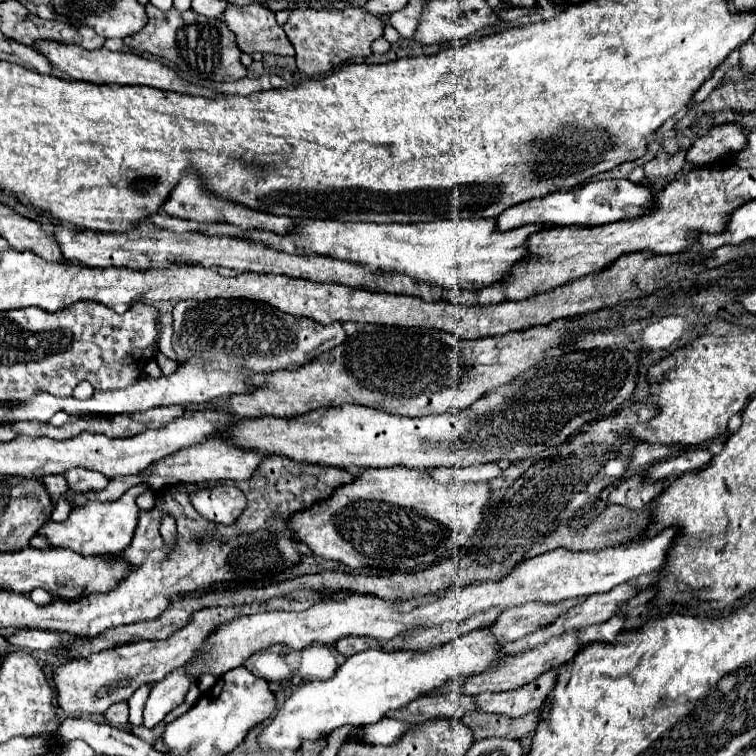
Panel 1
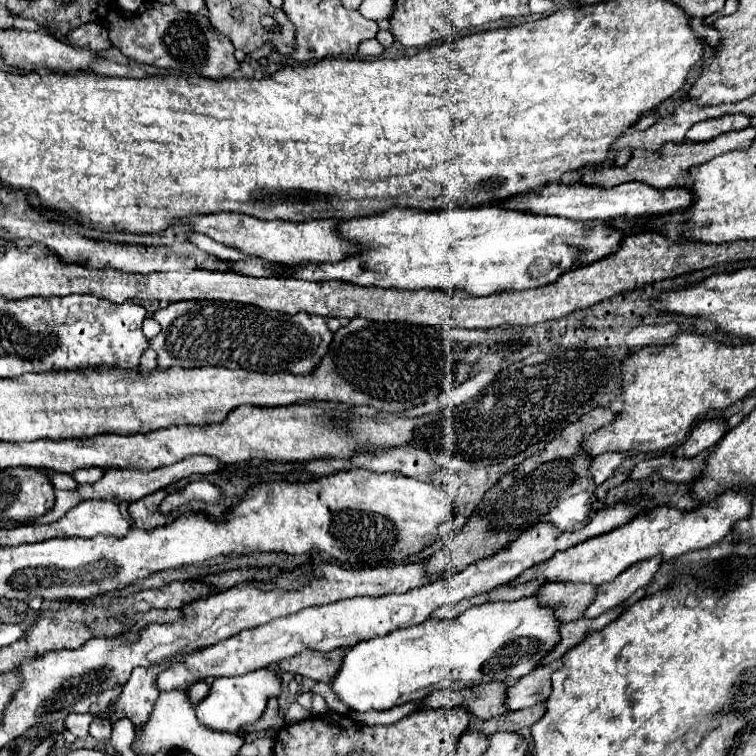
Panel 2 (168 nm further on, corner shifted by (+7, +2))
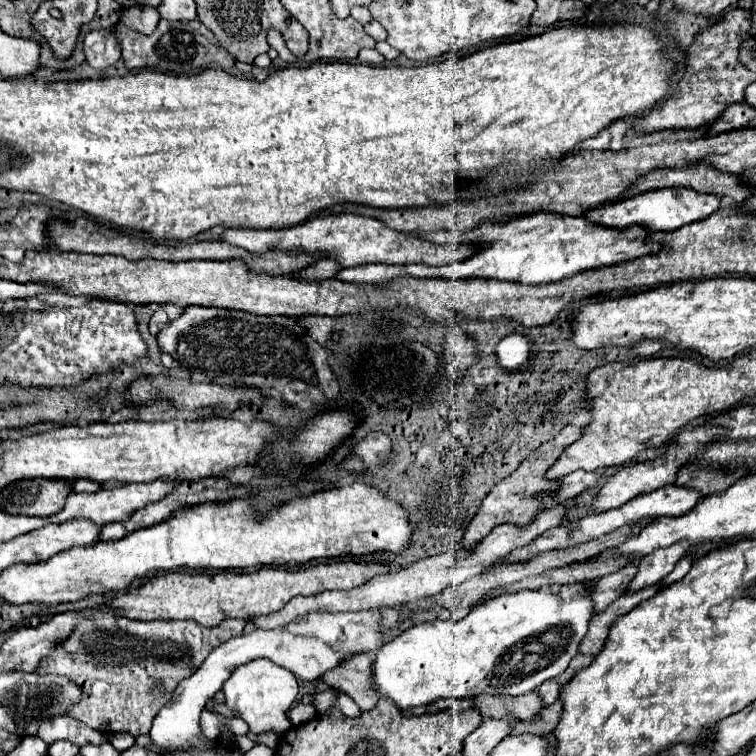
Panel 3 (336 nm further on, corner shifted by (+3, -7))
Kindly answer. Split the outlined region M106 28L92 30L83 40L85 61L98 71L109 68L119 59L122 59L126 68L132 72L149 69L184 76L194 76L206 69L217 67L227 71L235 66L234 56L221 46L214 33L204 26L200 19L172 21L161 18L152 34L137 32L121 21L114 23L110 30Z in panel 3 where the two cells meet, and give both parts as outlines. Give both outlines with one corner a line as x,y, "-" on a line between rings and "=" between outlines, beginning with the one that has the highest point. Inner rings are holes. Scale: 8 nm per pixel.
161,18
160,21
158,21
158,25
156,25
156,29
154,29
154,32
152,34
144,34
143,32
137,32
136,30
126,26
126,24
120,22
114,23
113,28
115,29
115,38
118,39
118,42
120,43
121,47
121,59
124,61
124,64
126,68
131,70
132,72
137,72
141,69
149,69
149,70
155,70
155,71
161,71
164,73
171,73
173,75
184,75
184,76
194,76
195,74
200,74
200,72
206,70
206,69
217,69
217,67
221,68
222,70
230,70
232,66
235,66
235,59
230,52
227,52
225,50
225,47
221,46
221,43
218,42
217,38
214,37
214,33
211,32
207,26
204,26
202,22
200,22
200,19
190,20
190,21
172,21
169,19
=
106,28
92,30
83,40
85,61
98,71
109,68
121,59
121,47
115,38
115,29

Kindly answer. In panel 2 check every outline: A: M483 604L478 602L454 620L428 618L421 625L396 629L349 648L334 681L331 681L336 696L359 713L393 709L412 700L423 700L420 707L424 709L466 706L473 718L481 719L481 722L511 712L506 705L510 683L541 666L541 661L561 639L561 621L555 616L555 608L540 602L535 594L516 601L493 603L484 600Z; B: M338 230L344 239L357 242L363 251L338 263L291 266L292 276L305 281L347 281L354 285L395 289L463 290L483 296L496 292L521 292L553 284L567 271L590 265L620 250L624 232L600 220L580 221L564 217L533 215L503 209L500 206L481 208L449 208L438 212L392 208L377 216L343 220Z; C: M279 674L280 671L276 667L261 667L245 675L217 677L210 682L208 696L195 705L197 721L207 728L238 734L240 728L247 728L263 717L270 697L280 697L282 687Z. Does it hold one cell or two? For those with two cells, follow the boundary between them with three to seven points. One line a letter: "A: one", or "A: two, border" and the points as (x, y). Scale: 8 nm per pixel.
A: two, border (509, 683), (492, 681), (456, 689), (435, 689), (423, 700)
B: one
C: one

